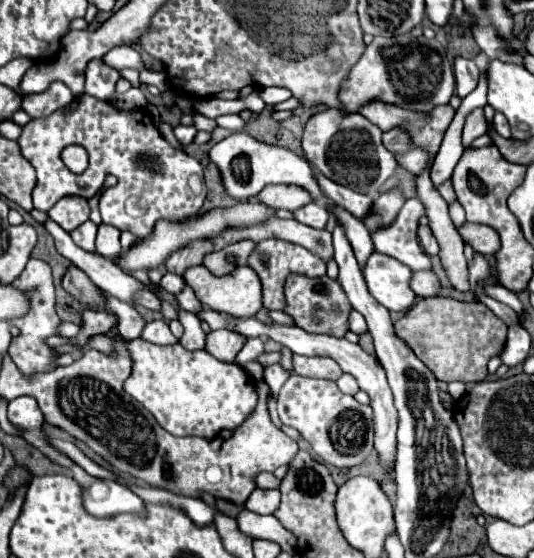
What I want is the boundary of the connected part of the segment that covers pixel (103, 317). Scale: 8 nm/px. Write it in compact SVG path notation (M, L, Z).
M86 309L84 311L84 323L82 323L82 333L76 337L76 345L86 347L88 337L92 335L102 335L106 333L114 323L118 323L118 317L110 311L104 309Z

